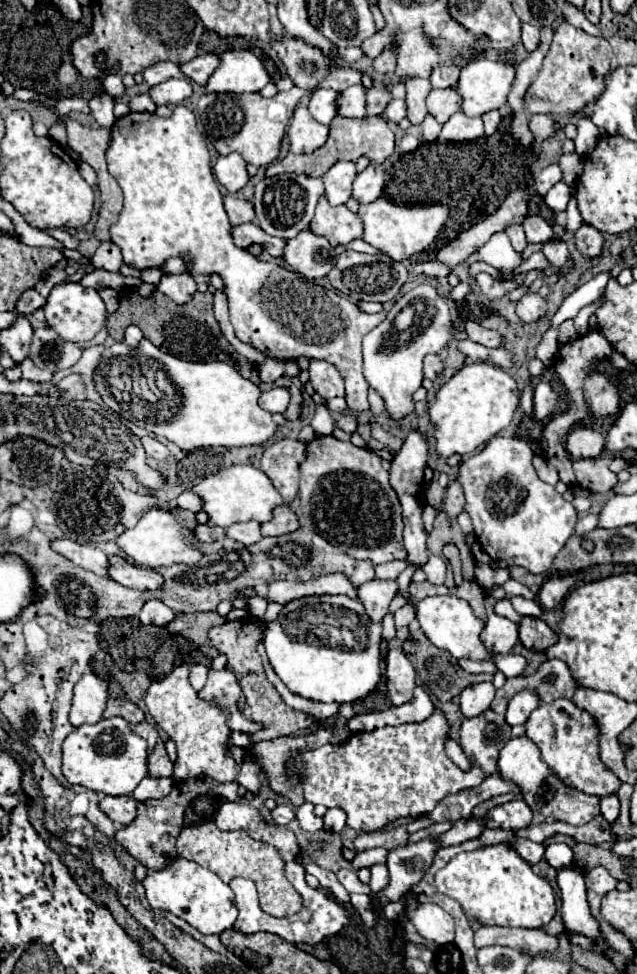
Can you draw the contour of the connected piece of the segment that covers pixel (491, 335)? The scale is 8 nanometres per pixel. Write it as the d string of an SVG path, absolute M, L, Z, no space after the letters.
M466 321L464 329L466 329L466 333L468 333L468 337L470 337L472 341L476 341L476 343L480 343L480 345L484 345L484 347L496 349L496 347L502 347L502 345L504 345L504 335L502 335L502 333L492 331L492 329L484 329L484 327L480 327L480 325L474 323L474 321Z

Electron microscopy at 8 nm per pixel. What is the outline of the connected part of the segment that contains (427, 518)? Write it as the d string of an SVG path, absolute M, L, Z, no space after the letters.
M428 504L423 507L422 521L427 533L430 533L432 531L436 516L437 510L434 507Z

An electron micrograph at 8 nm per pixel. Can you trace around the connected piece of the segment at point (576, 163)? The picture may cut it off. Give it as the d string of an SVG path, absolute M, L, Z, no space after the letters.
M564 155L564 157L560 157L558 165L560 165L560 169L564 173L564 181L568 185L572 185L572 183L578 181L578 177L582 173L582 161L580 161L580 157L576 157L576 155Z

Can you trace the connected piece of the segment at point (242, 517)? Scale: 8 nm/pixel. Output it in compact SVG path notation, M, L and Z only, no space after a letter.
M232 465L226 467L214 475L208 475L202 479L196 487L192 487L194 493L198 493L204 499L204 511L210 515L212 523L218 527L230 527L240 521L260 521L268 523L274 515L274 509L284 505L284 499L268 479L268 475L262 469L256 469L252 465Z

